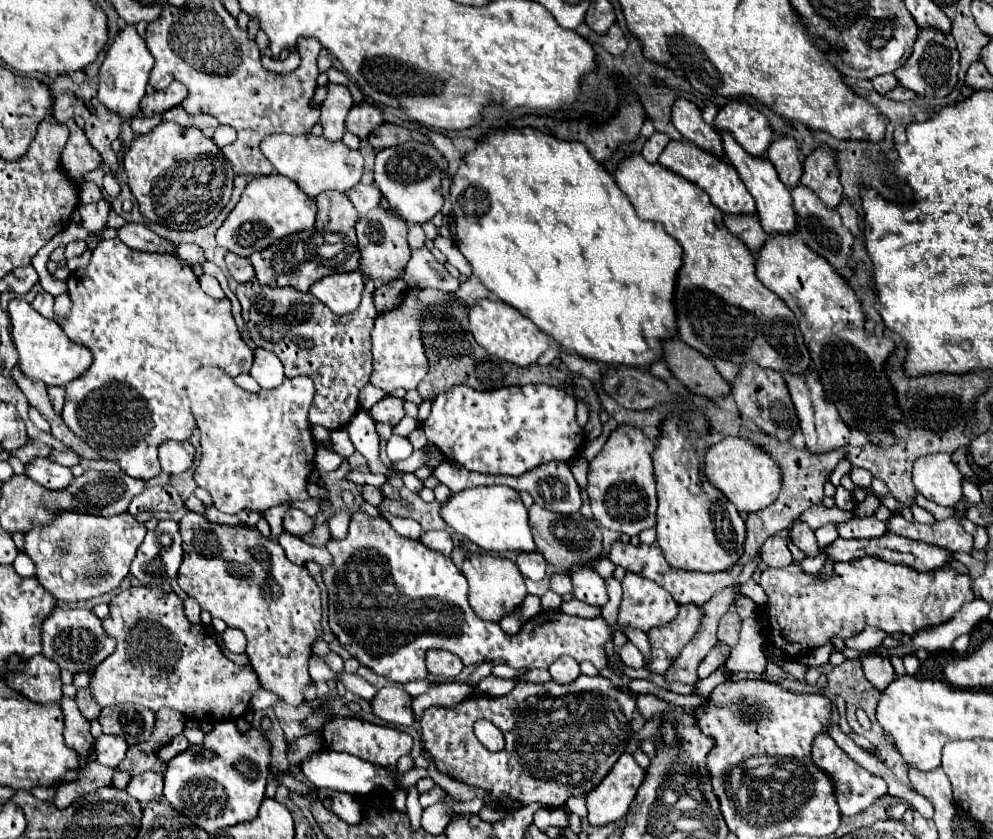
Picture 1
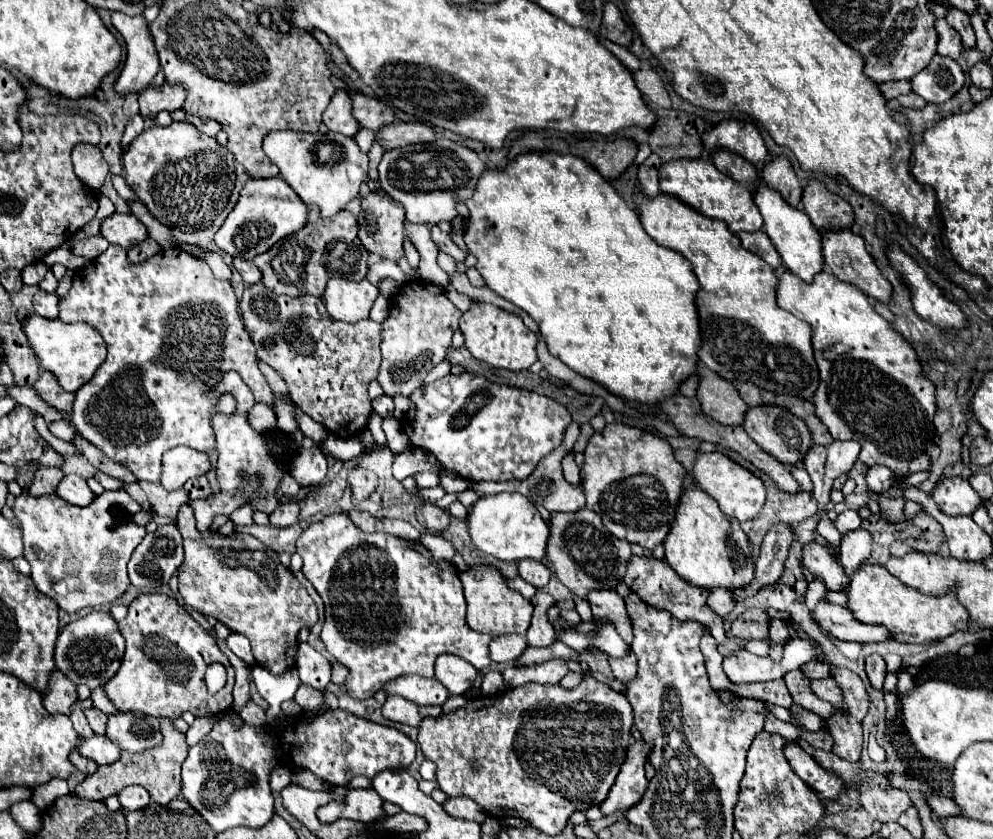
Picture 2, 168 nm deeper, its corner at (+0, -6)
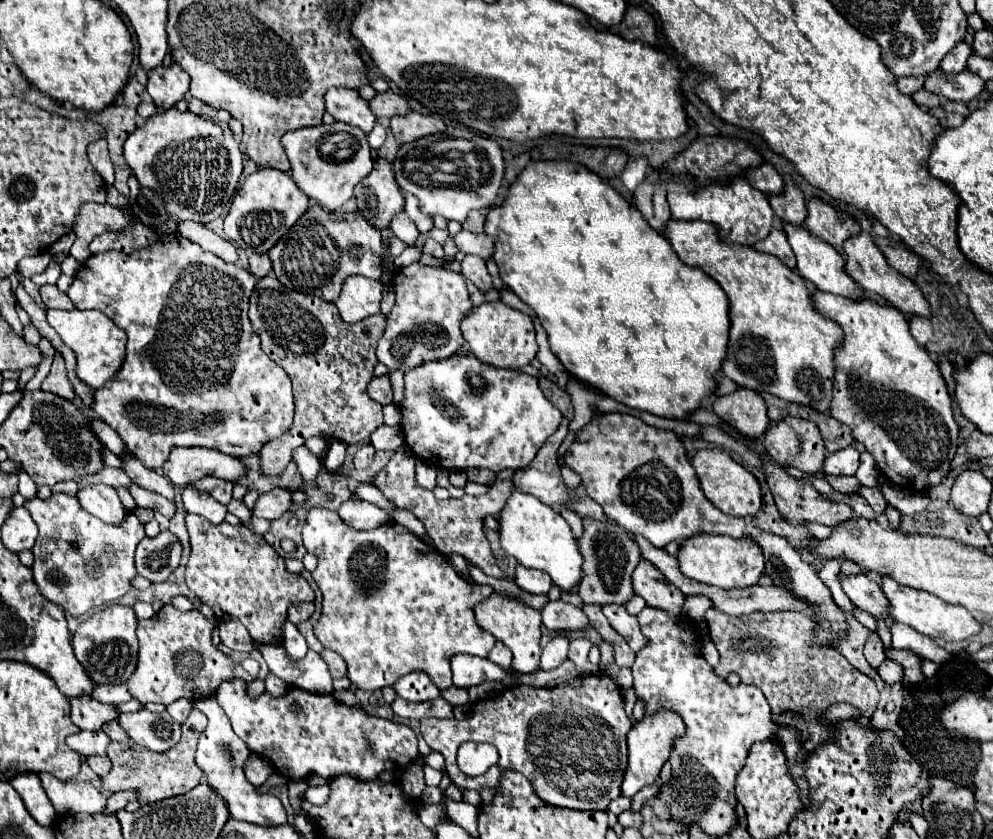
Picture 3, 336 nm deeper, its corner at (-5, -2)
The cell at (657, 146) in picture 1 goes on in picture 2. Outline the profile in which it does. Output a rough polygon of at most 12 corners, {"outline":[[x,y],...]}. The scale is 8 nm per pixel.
{"outline":[[649,155],[639,167],[645,197],[659,195],[657,177],[661,159]]}

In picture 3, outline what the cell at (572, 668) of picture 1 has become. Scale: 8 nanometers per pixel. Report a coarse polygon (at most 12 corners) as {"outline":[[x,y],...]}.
{"outline":[[554,637],[542,651],[540,669],[550,671],[566,661],[568,639]]}

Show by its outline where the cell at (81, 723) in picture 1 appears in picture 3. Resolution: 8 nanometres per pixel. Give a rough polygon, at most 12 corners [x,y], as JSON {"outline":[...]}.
{"outline":[[86,757],[86,763],[100,777],[110,771],[108,757]]}

